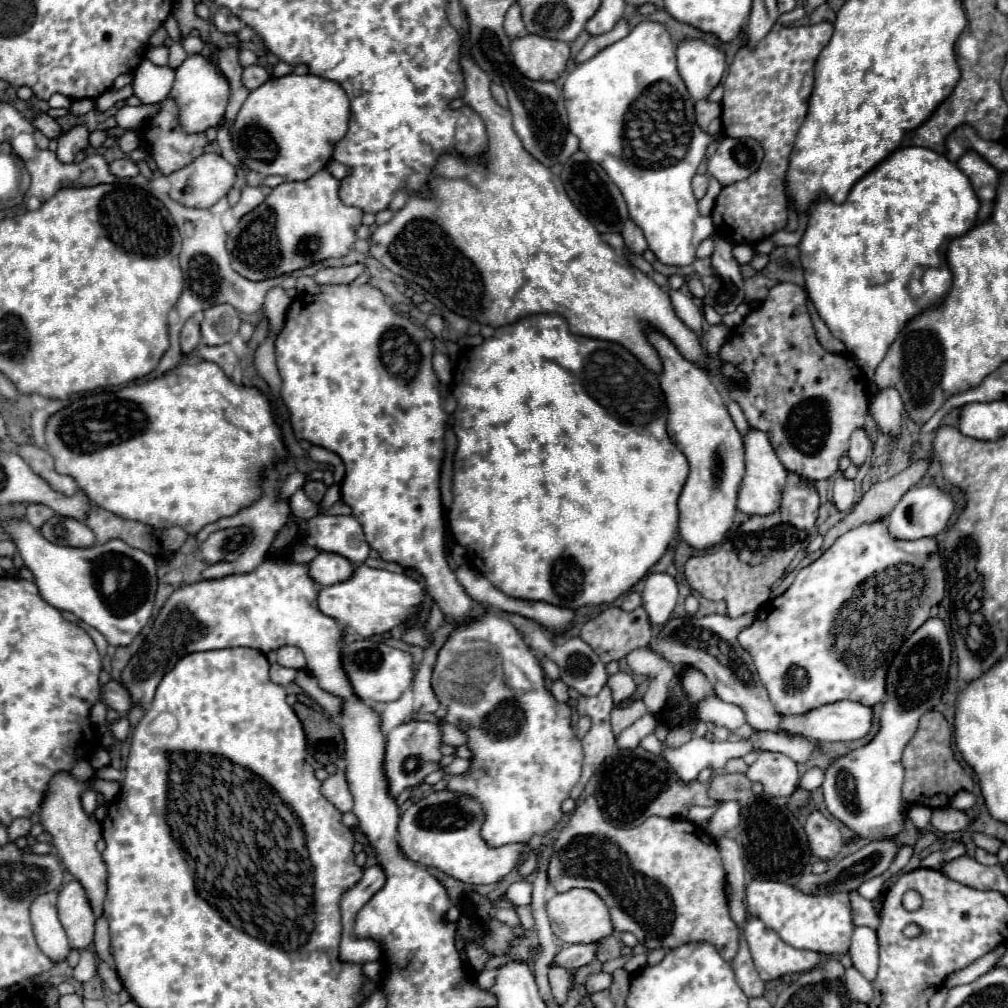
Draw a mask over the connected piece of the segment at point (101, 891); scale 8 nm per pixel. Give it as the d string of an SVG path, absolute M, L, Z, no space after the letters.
M62 772L48 786L48 796L44 798L44 804L40 808L40 818L42 818L44 828L54 838L56 854L60 854L66 870L84 886L88 902L94 910L94 916L100 918L102 916L102 902L104 902L106 890L108 890L108 886L106 886L108 870L102 860L102 854L96 850L96 842L102 838L102 830L100 830L100 822L96 822L94 818L90 818L82 810L80 794L82 794L82 782L76 780L74 776Z

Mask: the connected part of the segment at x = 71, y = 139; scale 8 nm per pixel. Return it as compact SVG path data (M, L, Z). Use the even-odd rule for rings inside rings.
M76 124L68 132L64 132L58 138L58 150L56 150L58 160L60 162L74 162L76 152L88 146L88 136L90 136L90 130L86 128L86 124Z

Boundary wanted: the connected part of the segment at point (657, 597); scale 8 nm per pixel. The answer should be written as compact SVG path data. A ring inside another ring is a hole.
M662 572L662 574L650 574L646 578L646 586L642 592L642 606L648 612L648 618L652 624L664 624L678 600L678 586L676 580Z

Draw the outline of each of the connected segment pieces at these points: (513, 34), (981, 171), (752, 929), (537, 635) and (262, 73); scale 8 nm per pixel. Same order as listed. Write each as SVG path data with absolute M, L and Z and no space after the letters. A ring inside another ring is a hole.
M514 4L510 6L510 10L506 12L506 20L504 20L504 32L510 40L514 38L522 38L526 36L526 28L524 28L524 22L522 22L522 16L520 16L520 6Z
M968 150L960 160L958 168L970 178L972 188L980 200L980 210L978 210L978 222L984 222L994 206L996 198L996 186L998 186L998 170L986 162L978 152Z
M748 918L744 936L762 980L774 980L792 972L806 972L820 962L818 952L800 950L786 944L772 928L764 926L764 922L758 918Z
M524 620L524 624L520 626L520 632L524 634L524 640L528 646L532 646L534 650L546 654L548 658L552 658L558 668L560 668L560 680L578 690L580 694L584 696L596 696L604 686L606 686L606 680L608 680L608 674L606 674L606 666L600 662L600 658L594 654L594 650L580 638L580 636L574 636L574 638L566 638L566 640L552 640L544 630L536 628L536 630L530 630L530 620Z
M248 66L244 68L242 72L242 84L248 88L248 90L256 90L260 84L264 84L266 80L270 78L270 74L266 72L266 68L262 66Z

